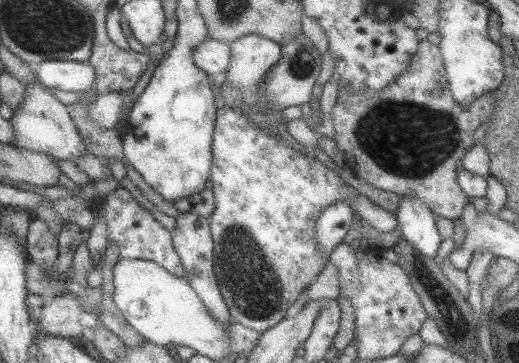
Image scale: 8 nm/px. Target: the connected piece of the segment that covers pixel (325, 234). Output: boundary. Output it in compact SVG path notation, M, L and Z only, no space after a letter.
M343 200L328 205L317 220L316 240L320 254L330 258L340 242L344 242L354 220L353 208Z

